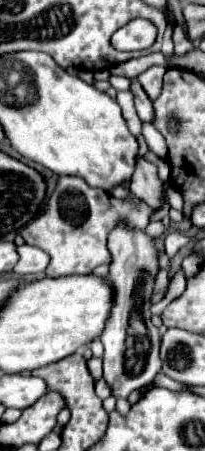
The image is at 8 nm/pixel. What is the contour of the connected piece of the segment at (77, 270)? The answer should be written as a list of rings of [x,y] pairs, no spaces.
[[[61,176],[55,192],[47,198],[41,212],[25,228],[19,230],[23,240],[49,254],[51,262],[45,270],[47,276],[91,274],[99,264],[109,264],[111,254],[107,250],[109,232],[125,220],[133,228],[147,228],[155,208],[149,208],[143,200],[129,194],[125,198],[113,198],[101,188],[89,188],[79,176]]]

